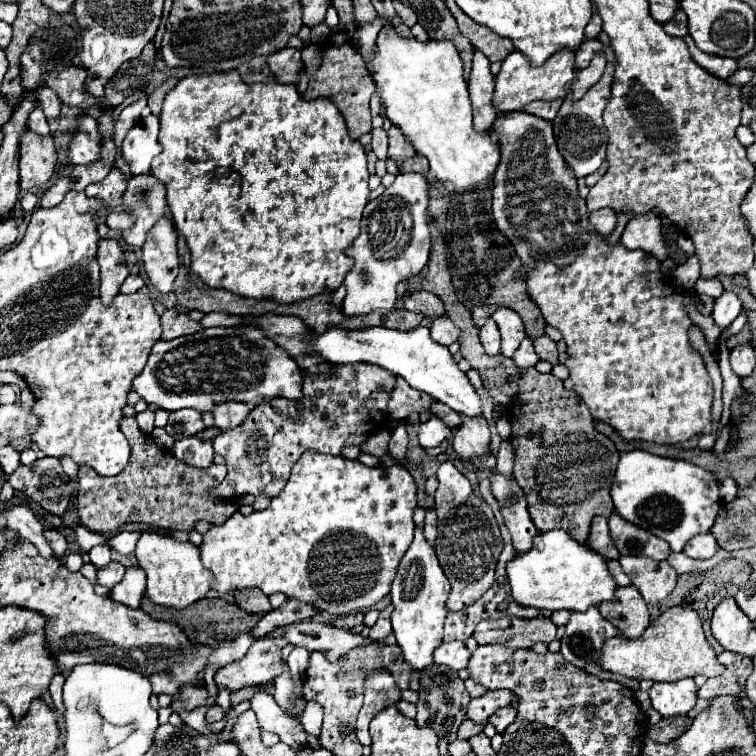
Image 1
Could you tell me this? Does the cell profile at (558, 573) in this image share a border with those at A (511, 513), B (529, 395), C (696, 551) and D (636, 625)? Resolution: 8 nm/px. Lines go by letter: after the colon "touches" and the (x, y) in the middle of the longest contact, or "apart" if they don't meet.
A: touches (530, 545)
B: touches (567, 533)
C: apart
D: touches (610, 599)

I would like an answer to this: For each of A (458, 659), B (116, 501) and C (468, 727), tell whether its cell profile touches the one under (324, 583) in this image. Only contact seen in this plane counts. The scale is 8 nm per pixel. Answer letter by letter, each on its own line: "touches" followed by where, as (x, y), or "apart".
A: apart
B: touches (225, 520)
C: apart

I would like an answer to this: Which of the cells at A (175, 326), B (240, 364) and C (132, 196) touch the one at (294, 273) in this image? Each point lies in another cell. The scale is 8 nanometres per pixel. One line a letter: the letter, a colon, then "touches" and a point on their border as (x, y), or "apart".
A: apart
B: apart
C: touches (164, 186)

